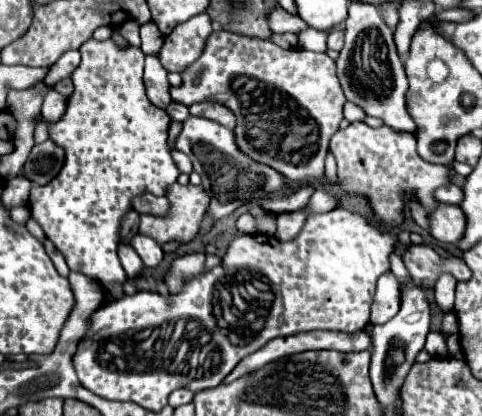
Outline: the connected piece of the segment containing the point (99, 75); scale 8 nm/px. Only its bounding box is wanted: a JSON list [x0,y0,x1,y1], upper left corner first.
[29,39,179,285]

